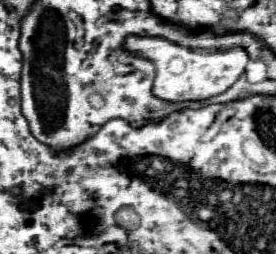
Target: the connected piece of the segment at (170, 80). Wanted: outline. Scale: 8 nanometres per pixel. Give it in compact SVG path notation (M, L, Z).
M127 37L125 47L133 51L133 55L153 59L157 67L157 77L153 83L155 97L169 101L169 103L185 103L185 101L201 101L215 97L227 91L245 71L249 57L243 49L219 51L219 53L201 53L191 51L185 47L177 47L165 39L151 39L151 37Z

